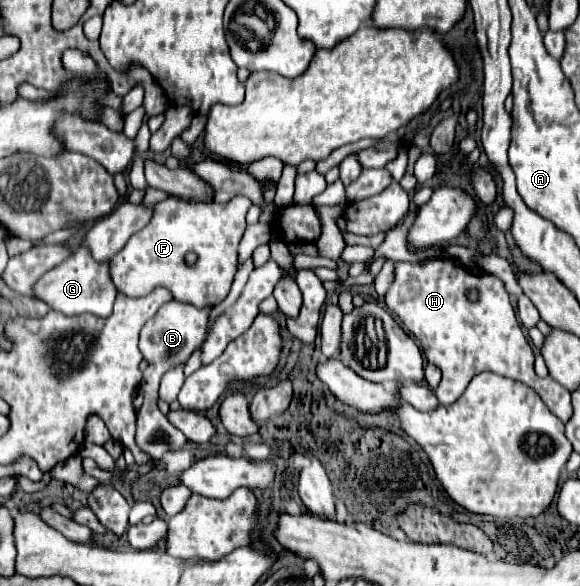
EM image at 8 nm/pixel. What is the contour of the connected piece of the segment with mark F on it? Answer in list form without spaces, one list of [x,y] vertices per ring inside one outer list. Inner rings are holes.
[[[167,197],[165,201],[157,203],[153,207],[153,217],[143,231],[135,233],[127,245],[113,257],[113,263],[109,263],[111,279],[119,293],[125,293],[129,297],[143,297],[151,293],[155,287],[165,287],[171,291],[175,301],[191,303],[193,307],[213,307],[221,303],[233,283],[233,277],[239,269],[239,239],[245,231],[245,213],[251,207],[251,201],[247,197],[235,197],[229,203],[187,203],[179,197]],[[195,251],[199,259],[189,265],[185,261],[185,253]]]

